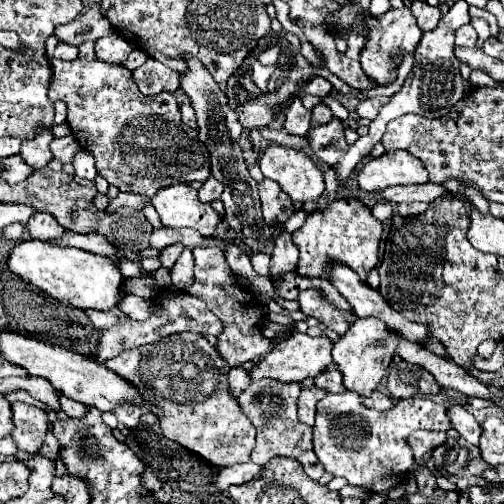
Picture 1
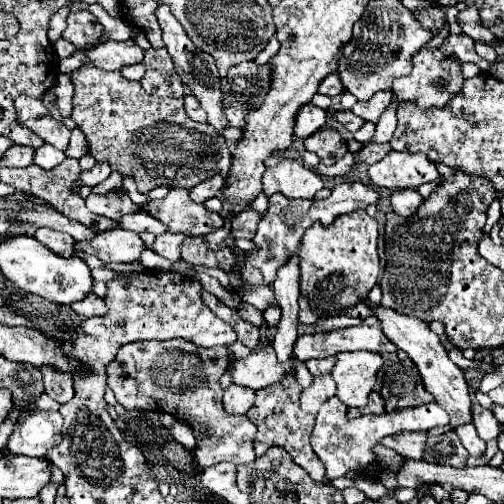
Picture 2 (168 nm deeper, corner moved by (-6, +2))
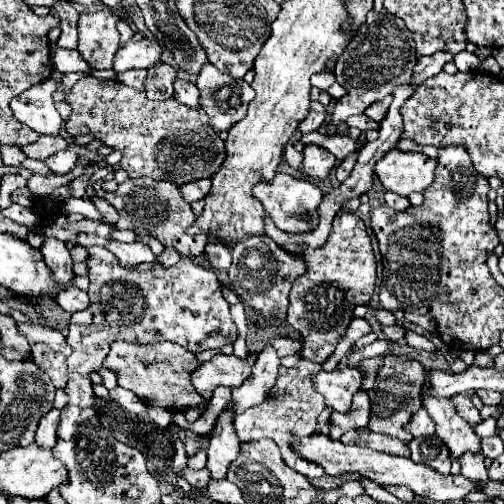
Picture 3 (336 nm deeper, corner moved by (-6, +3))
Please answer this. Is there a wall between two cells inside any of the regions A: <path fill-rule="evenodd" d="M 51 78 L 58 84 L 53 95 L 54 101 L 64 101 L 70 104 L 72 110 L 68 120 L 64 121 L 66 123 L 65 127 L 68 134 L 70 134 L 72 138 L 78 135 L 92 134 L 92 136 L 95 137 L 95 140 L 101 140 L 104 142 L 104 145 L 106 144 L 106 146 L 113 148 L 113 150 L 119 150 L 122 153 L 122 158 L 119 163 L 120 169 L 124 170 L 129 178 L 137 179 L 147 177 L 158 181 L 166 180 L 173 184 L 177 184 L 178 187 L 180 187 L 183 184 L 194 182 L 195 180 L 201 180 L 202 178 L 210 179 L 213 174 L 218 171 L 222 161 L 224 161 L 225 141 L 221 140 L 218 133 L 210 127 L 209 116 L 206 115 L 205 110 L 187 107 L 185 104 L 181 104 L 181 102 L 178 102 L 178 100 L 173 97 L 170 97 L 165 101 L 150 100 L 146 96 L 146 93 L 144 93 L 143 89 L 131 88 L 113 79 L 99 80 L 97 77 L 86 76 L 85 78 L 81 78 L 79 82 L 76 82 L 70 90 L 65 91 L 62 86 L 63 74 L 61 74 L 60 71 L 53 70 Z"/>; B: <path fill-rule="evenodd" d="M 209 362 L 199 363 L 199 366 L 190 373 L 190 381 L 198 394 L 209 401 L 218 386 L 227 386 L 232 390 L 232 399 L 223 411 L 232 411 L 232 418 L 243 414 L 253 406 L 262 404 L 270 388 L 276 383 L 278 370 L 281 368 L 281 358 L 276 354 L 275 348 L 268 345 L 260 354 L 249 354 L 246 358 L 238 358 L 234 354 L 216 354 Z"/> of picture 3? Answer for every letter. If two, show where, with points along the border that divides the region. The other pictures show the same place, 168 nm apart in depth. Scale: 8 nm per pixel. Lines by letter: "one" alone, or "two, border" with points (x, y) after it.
A: one
B: two, border (257, 355), (249, 374), (232, 389)

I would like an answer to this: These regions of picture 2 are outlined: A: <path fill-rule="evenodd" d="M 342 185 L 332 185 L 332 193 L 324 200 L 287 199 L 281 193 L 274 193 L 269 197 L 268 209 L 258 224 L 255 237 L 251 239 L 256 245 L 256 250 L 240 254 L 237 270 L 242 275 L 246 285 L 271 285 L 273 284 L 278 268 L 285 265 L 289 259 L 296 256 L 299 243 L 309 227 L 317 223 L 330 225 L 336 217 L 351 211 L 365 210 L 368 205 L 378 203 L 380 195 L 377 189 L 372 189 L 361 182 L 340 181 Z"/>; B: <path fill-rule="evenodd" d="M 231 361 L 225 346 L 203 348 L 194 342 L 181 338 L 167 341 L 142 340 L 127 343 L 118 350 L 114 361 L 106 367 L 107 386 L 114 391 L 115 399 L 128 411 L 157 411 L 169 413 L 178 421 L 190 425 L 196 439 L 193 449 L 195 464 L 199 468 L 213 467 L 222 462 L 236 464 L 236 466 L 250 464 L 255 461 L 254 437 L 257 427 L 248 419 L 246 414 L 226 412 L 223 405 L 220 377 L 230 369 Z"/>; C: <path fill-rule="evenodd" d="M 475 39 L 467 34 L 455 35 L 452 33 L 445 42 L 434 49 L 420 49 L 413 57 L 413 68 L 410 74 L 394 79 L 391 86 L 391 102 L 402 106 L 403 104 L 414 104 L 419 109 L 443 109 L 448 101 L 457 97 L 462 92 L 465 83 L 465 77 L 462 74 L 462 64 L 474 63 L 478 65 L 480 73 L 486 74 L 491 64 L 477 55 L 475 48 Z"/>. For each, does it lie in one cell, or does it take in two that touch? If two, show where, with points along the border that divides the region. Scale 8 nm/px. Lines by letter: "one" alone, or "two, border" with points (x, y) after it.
A: one
B: one
C: two, border (438, 48), (450, 56), (462, 63)

